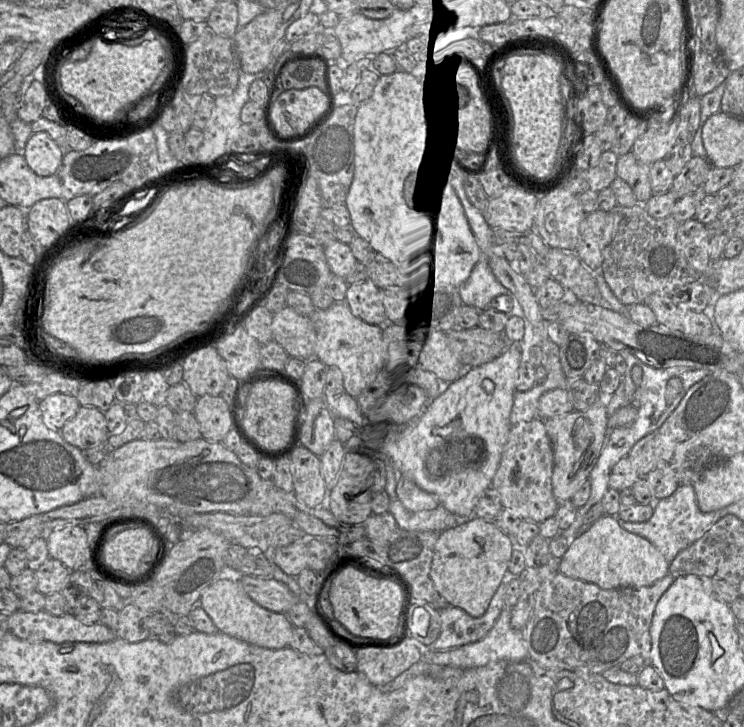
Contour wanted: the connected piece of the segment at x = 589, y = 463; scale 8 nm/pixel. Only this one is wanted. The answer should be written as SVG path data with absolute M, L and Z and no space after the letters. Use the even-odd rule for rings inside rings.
M602 393L601 398L585 411L572 411L564 416L544 420L554 452L552 492L558 503L571 500L579 487L589 480L604 446L607 421L606 400Z

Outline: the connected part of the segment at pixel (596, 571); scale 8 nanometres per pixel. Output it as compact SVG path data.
M603 515L575 539L572 539L565 554L559 559L559 572L567 577L594 583L601 589L645 587L669 574L669 563L661 552L646 538L624 530L616 516Z

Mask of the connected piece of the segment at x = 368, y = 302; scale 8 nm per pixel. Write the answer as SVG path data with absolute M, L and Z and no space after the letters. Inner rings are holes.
M369 278L349 284L345 302L355 316L367 323L383 326L387 322L381 289Z

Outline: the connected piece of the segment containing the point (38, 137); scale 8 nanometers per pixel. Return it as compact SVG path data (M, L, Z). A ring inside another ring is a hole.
M33 133L23 156L30 169L40 177L57 174L62 164L62 149L45 133Z

